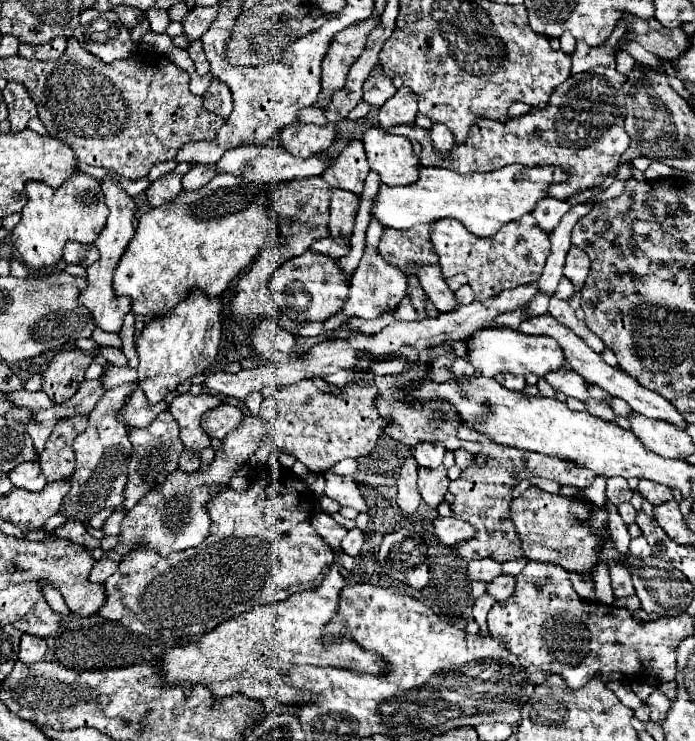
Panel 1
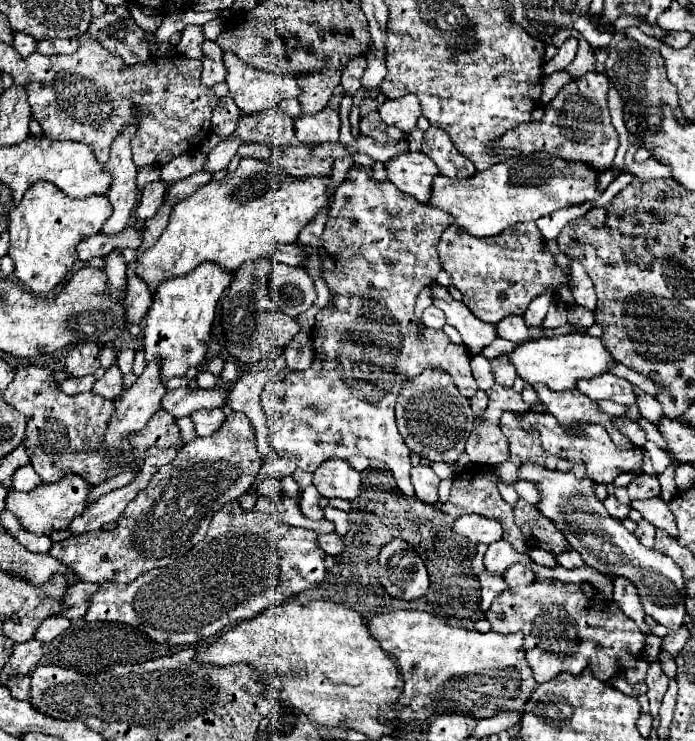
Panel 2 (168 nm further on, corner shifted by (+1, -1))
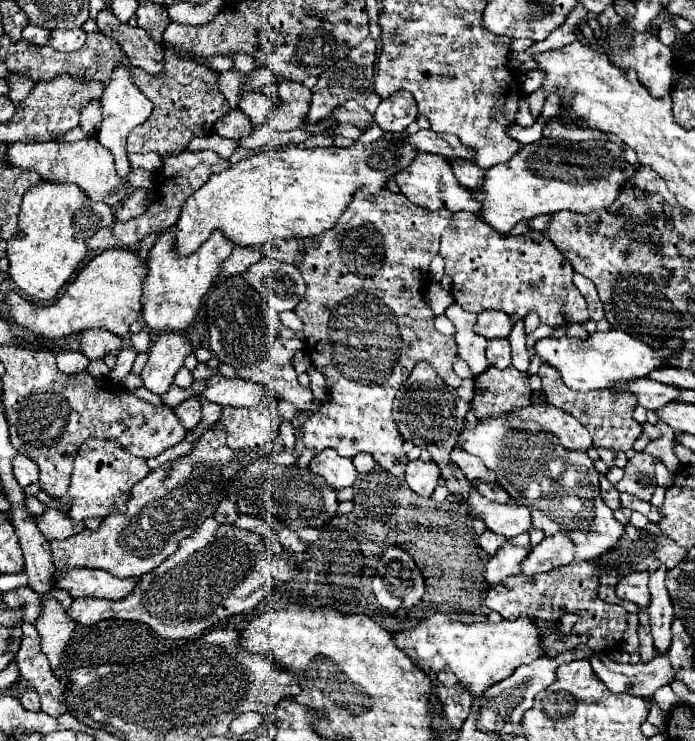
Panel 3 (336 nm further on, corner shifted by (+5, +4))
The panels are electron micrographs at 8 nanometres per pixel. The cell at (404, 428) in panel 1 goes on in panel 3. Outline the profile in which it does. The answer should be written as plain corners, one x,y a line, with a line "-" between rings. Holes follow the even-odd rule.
417,363
393,401
393,417
403,439
413,441
419,449
429,451
431,459
439,465
441,476
446,481
445,486
449,487
451,493
465,491
465,497
469,495
469,482
458,466
450,460
449,453
453,451
457,437
463,429
467,409
469,405
457,395
457,391
443,383
443,379
437,379
437,371
431,363

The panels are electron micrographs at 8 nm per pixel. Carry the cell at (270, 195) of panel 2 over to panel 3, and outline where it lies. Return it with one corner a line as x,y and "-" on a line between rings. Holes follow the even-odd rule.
383,133
383,137
377,143
361,145
355,143
353,147
339,149
299,149
289,147
285,151
269,151
259,153
253,157
247,157
233,167
211,175
211,179
199,187
197,193
193,193
187,203
181,209
179,221
175,223
175,253
191,255
199,249
203,241
209,239
213,231
221,231
223,237
233,245
265,245
271,239
289,239
289,237
313,237
329,227
333,227
339,219
339,215
345,211
349,199
353,193
361,187
367,187
369,191
377,193
385,189
385,181
393,177
409,159
415,155
415,147
411,143
405,143
405,133

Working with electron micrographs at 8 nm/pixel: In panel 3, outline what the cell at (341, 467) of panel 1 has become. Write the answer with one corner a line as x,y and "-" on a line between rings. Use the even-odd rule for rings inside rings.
357,453
357,455
353,457
353,465
355,465
355,469
357,469
359,473
367,473
367,471
373,469
375,461
373,461
373,457
371,457
369,453

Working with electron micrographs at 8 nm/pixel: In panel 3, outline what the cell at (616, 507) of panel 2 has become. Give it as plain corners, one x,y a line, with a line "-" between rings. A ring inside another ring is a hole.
601,475
601,495
603,495
603,499
605,499
605,503
607,503
607,507
609,509
621,509
621,503
619,503
619,491
607,481
607,477
605,475

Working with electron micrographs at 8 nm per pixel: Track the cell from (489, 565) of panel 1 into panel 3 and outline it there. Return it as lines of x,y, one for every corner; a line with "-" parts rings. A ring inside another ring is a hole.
485,531
485,533
481,535
481,539
479,539
479,545
481,545
481,549
483,549
489,557
493,557
493,555
497,555
499,547
501,547
505,541
507,541
505,537
501,537
501,535
493,533
493,531

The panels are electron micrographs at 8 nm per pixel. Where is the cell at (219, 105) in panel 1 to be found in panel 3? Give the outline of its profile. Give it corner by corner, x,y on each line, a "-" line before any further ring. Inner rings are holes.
229,109
227,115
223,115
217,123
215,123
215,133
221,137
229,137
229,139
241,139
247,137
251,133
251,121
249,117
239,111
239,109

